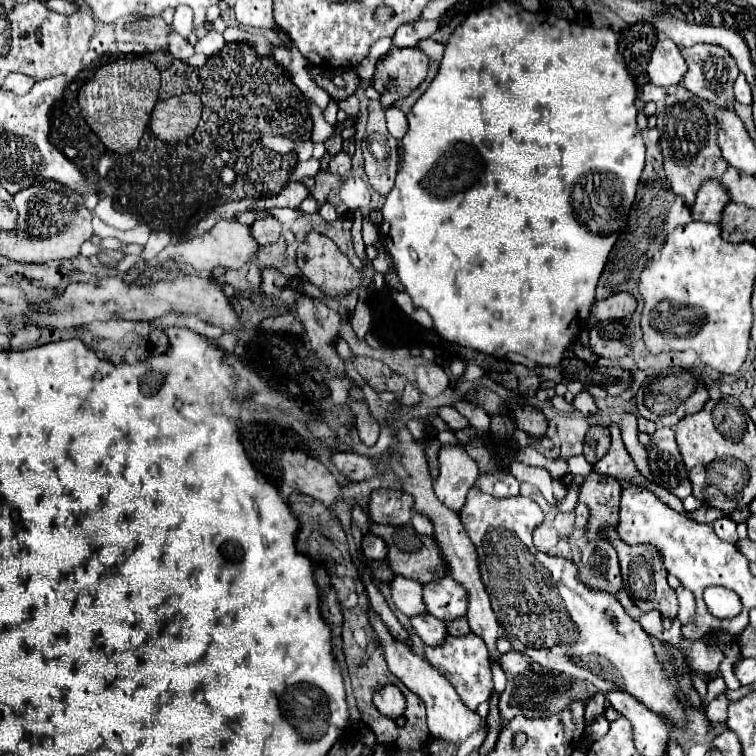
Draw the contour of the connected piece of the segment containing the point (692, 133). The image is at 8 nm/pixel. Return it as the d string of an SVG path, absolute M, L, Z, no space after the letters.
M647 83L639 91L639 99L653 101L657 105L655 115L657 115L657 129L661 133L665 175L671 181L675 195L683 197L685 205L689 207L695 201L699 185L707 179L721 179L721 175L729 167L727 161L721 157L721 149L717 145L715 105L695 97L683 85L655 87Z

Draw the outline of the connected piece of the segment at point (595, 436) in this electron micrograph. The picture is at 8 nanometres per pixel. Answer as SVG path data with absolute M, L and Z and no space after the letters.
M595 425L587 431L585 435L585 459L595 465L611 447L611 437L609 437L609 429L607 427L601 427L601 425Z

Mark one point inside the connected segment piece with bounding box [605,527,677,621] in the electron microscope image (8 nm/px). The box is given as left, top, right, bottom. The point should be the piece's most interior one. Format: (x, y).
(640, 564)

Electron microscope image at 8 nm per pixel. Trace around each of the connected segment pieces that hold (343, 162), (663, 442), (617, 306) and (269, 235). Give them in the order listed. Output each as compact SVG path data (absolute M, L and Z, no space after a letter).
M345 151L337 153L337 155L331 159L331 163L329 163L329 173L337 175L337 177L341 177L341 179L349 177L349 173L351 173L351 157L347 157Z
M671 427L657 429L651 435L651 445L647 447L647 451L653 477L661 487L671 491L679 499L691 495L691 481L675 443L675 431Z
M629 293L611 295L605 301L595 301L591 307L591 315L597 321L617 321L629 317L637 307L637 301Z
M273 217L257 219L251 225L251 233L259 241L259 245L273 245L273 243L277 243L277 239L281 235L281 223Z

